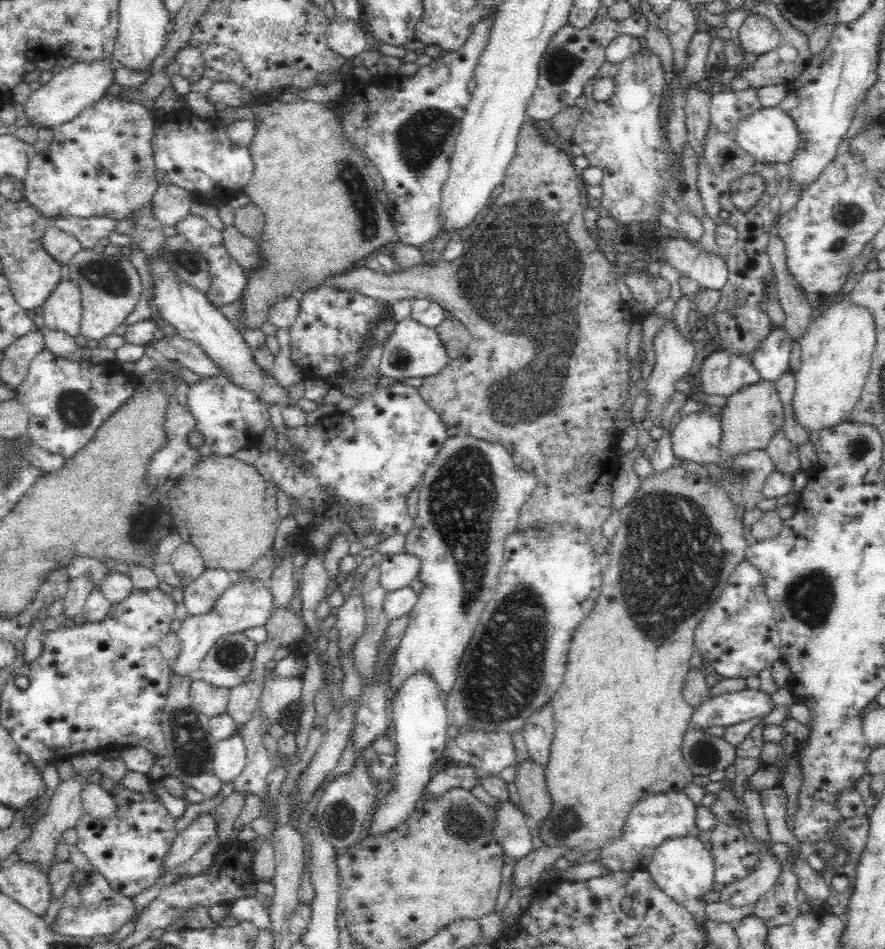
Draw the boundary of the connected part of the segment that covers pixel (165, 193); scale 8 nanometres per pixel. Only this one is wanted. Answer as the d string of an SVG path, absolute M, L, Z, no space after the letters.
M160 184L153 194L151 205L158 224L175 226L189 216L192 193L175 184Z

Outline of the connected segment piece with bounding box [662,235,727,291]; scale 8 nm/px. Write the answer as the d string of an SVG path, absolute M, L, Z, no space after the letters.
M673 235L669 238L662 258L677 268L680 276L695 280L701 289L720 291L726 285L725 259L707 253L700 243L686 240L683 235Z

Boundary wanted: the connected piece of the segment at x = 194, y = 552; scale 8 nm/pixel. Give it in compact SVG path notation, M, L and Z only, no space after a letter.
M187 541L174 550L171 564L185 587L190 586L207 570L201 553Z

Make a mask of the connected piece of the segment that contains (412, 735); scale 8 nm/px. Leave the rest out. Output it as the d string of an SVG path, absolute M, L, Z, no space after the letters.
M427 671L416 672L406 678L405 684L392 696L392 712L394 728L396 728L397 753L394 756L392 774L395 776L395 787L384 799L375 806L372 836L380 836L414 814L414 805L422 797L423 788L426 787L432 771L431 764L442 758L445 752L446 736L446 706L443 694Z

